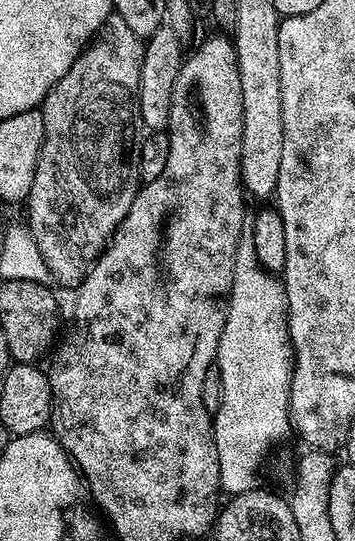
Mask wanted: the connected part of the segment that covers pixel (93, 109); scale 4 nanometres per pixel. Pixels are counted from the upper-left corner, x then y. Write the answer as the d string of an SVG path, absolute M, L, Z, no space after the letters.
M98 34L42 102L40 110L44 117L46 140L36 161L36 177L32 177L28 226L32 237L36 237L36 245L40 245L40 253L51 276L66 287L73 288L81 283L91 265L105 251L111 235L120 221L124 221L138 195L138 162L146 128L141 119L139 101L132 91L132 81L118 81L118 38Z

